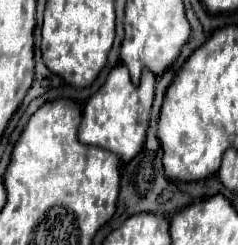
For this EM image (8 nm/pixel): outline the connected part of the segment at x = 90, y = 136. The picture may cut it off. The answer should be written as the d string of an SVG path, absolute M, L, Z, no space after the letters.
M122 64L116 66L110 72L106 84L86 102L82 124L78 130L78 140L86 146L96 146L114 152L120 158L120 162L130 162L144 146L146 126L154 100L154 84L156 84L156 76L146 72L142 74L140 84L134 86L128 68Z

